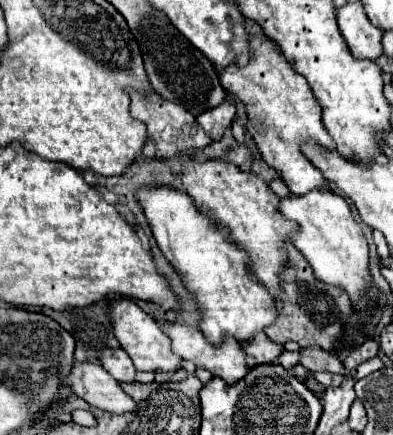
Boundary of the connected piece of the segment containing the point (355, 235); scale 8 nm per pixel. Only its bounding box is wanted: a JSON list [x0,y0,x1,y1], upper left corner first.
[280,190,370,300]

